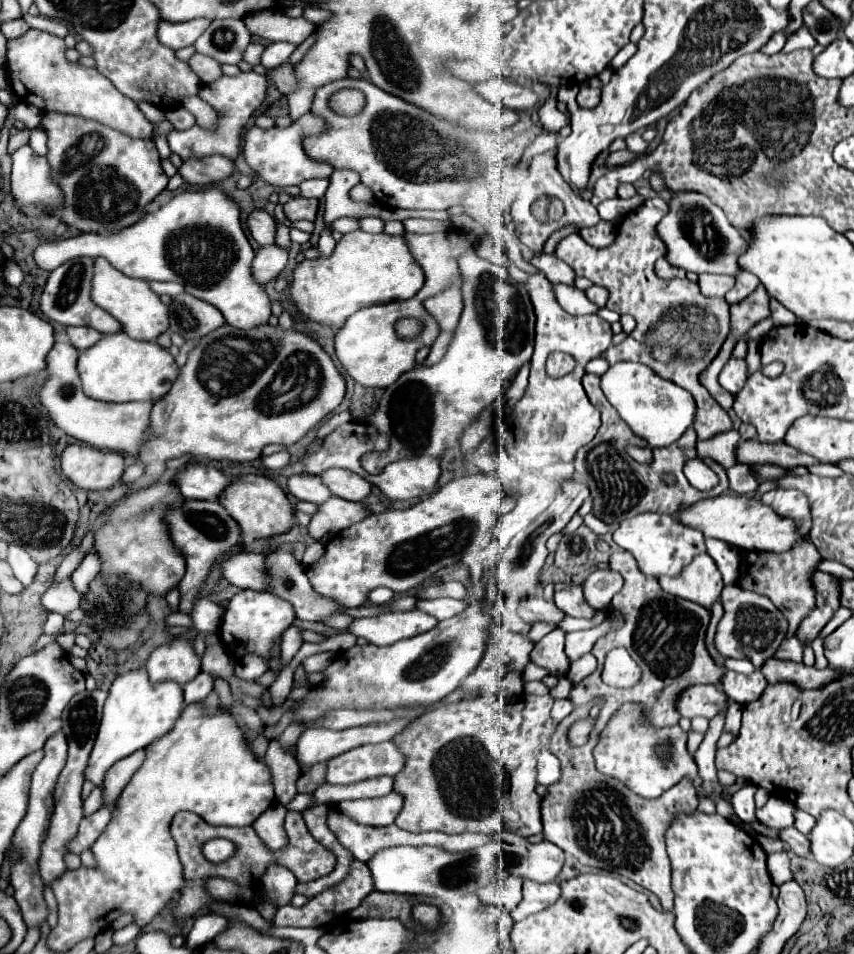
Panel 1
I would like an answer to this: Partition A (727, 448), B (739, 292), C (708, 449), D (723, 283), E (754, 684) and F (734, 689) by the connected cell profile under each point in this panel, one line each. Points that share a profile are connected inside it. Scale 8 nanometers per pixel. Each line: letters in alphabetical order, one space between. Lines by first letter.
A C
B
D
E F

